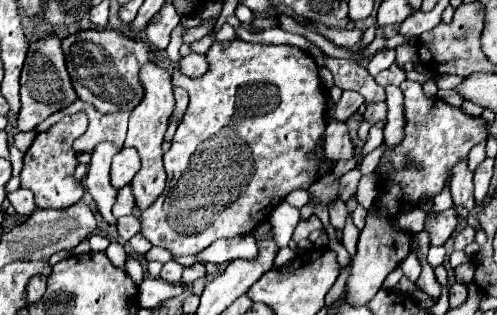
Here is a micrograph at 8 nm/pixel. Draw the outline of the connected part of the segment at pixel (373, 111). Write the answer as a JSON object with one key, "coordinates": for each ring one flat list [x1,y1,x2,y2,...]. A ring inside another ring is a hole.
{"coordinates":[[378,102,378,104,366,104,368,110,364,112,364,118,370,122,370,126,378,124,378,122,386,122,386,104]]}

